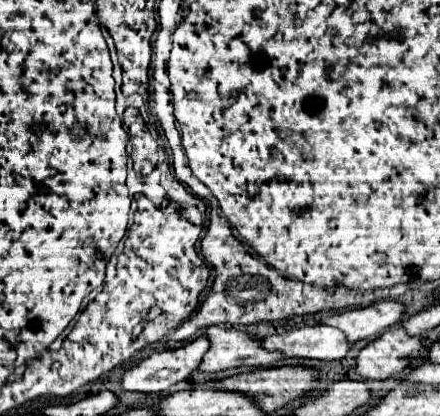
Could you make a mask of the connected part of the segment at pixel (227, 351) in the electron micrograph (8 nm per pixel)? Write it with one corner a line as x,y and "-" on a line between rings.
209,327
205,337
211,343
199,365
199,371
205,373
219,373
231,367
273,367
283,359
281,353
265,353
261,339
249,337
235,327

